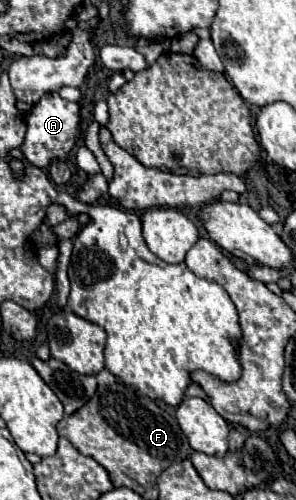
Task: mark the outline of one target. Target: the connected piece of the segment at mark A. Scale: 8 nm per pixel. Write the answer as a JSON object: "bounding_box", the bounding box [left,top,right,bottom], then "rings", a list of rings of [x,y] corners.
{"bounding_box":[22,93,80,167],"rings":[[[46,93],[40,101],[26,113],[26,137],[22,143],[22,153],[26,161],[34,167],[48,167],[52,161],[64,161],[72,147],[76,145],[78,127],[80,127],[80,107],[78,103],[70,103],[62,99],[58,93]]]}

